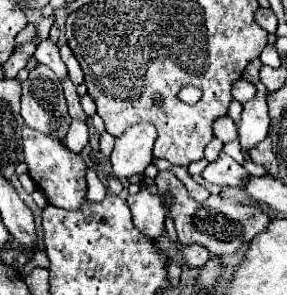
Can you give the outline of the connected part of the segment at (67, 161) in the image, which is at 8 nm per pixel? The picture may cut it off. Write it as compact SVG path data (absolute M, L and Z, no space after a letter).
M32 128L22 130L22 146L24 146L24 158L28 164L28 174L36 182L36 186L44 192L46 200L52 206L64 208L64 210L78 210L86 202L86 162L80 154L70 152L66 146L62 146L58 140L44 136L42 132L36 132Z

